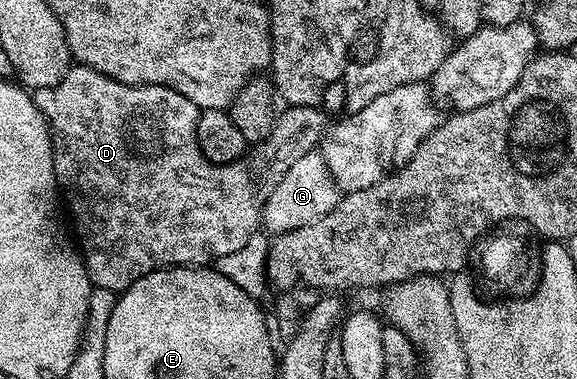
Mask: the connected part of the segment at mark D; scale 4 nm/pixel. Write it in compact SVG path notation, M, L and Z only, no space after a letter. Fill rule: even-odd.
M75 64L61 78L61 82L57 82L52 88L36 88L33 95L35 104L47 120L47 127L51 129L55 182L59 185L65 208L71 211L71 220L75 223L74 235L77 237L77 247L82 255L83 264L87 268L87 276L95 288L104 288L116 294L124 292L133 282L137 282L145 274L158 269L172 266L207 266L225 254L233 254L233 250L241 250L241 246L245 246L245 242L249 242L249 238L260 231L263 207L265 202L269 202L269 194L273 194L273 186L277 186L277 182L285 178L289 166L293 166L297 158L302 158L303 155L318 149L325 131L324 125L319 125L322 120L325 120L322 111L315 108L298 109L294 106L287 106L284 107L284 112L282 109L276 115L273 130L269 130L269 138L265 138L260 144L248 147L243 156L233 162L214 164L205 158L197 142L197 122L201 109L193 102L189 102L185 94L177 94L177 90L169 90L160 84L117 82L97 70L85 67L84 64Z

